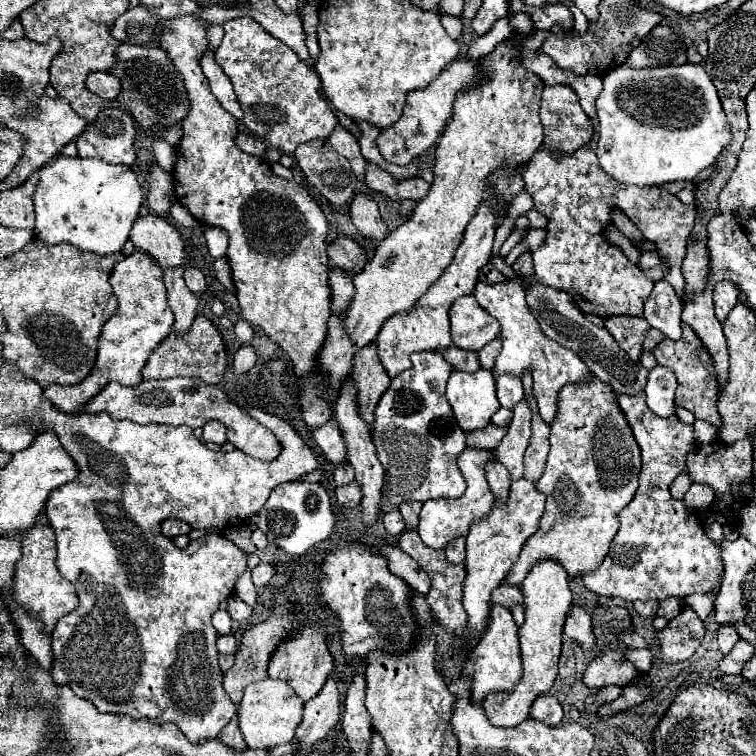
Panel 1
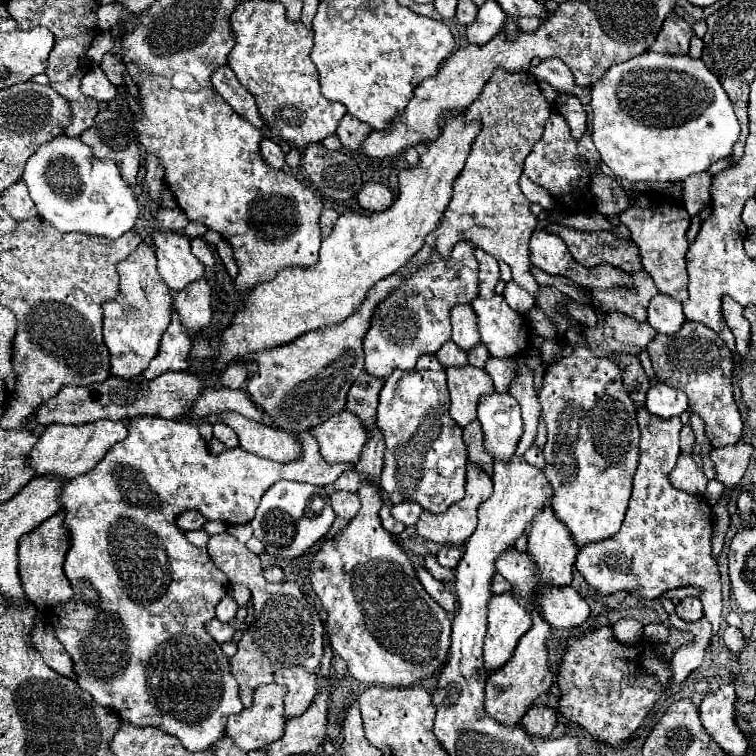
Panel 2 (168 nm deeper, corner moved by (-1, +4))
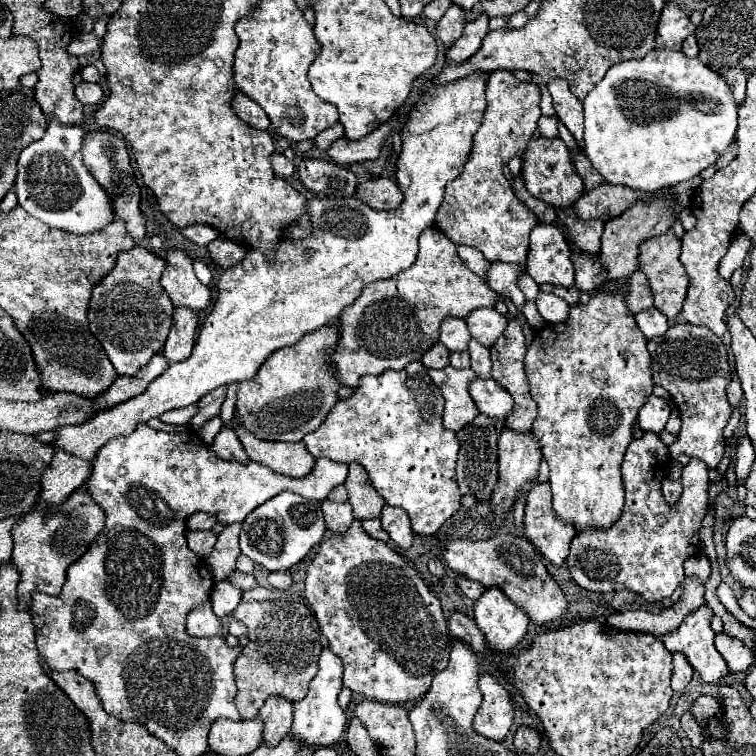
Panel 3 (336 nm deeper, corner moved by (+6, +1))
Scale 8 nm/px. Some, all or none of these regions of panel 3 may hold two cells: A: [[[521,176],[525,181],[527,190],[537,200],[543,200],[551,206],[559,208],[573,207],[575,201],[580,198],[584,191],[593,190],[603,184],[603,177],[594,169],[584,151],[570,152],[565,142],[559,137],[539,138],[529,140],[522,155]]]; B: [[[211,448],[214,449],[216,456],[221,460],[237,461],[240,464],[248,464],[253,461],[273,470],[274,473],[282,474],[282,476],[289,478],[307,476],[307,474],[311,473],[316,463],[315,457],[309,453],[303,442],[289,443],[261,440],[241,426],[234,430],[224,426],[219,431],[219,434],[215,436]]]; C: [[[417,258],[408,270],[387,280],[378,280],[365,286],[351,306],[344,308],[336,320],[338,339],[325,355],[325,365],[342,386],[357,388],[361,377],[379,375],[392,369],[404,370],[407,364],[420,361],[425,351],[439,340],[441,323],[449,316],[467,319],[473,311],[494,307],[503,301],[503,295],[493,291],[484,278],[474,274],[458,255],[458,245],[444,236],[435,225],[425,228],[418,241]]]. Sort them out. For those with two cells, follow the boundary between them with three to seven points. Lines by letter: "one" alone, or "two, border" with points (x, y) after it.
A: two, border (571, 153), (571, 160), (582, 179), (585, 190)
B: two, border (234, 429), (242, 448), (250, 460)
C: one

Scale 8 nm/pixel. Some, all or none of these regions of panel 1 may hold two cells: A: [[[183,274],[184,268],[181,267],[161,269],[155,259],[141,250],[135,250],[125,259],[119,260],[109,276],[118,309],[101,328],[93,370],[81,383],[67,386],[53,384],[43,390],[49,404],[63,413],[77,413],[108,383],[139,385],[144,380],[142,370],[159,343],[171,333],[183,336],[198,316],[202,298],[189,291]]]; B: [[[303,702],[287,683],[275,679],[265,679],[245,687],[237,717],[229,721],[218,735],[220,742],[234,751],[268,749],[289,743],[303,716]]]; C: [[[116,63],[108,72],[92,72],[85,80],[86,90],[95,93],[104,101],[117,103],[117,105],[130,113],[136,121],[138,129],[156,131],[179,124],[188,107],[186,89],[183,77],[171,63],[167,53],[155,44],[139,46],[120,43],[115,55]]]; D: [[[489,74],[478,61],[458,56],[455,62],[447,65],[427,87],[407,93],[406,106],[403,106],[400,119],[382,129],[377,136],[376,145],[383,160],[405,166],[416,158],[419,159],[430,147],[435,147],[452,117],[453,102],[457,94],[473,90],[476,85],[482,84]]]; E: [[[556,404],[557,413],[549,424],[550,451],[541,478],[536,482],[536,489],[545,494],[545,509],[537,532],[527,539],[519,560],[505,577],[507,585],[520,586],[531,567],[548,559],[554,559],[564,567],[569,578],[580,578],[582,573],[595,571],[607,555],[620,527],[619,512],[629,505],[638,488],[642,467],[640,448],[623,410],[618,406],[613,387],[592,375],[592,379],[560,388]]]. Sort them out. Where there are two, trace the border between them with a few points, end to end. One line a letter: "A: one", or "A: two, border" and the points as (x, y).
A: two, border (164, 269), (163, 283), (165, 294), (173, 314), (172, 332)
B: two, border (237, 717), (238, 729), (247, 747)
C: two, border (107, 72), (110, 72), (118, 79), (120, 86), (115, 101)
D: one
E: one

